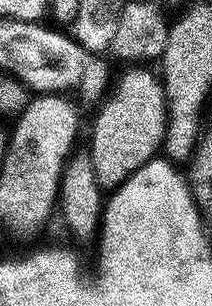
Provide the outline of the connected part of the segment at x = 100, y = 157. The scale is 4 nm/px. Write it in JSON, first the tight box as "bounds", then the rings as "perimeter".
{"bounds":[88,68,168,193],"perimeter":[[[128,68],[111,89],[109,96],[101,103],[101,108],[92,130],[92,144],[88,155],[94,164],[101,191],[113,193],[126,180],[130,179],[148,162],[155,161],[163,151],[165,136],[168,134],[168,102],[165,96],[164,83],[159,77],[151,74],[148,68]]]}

